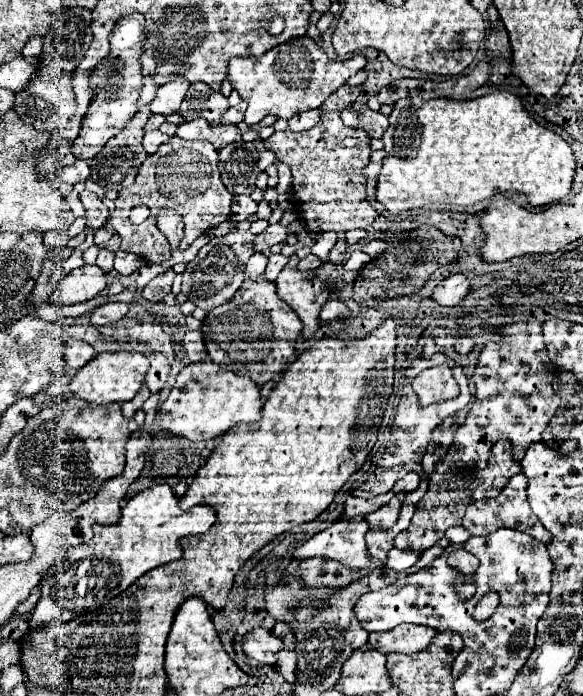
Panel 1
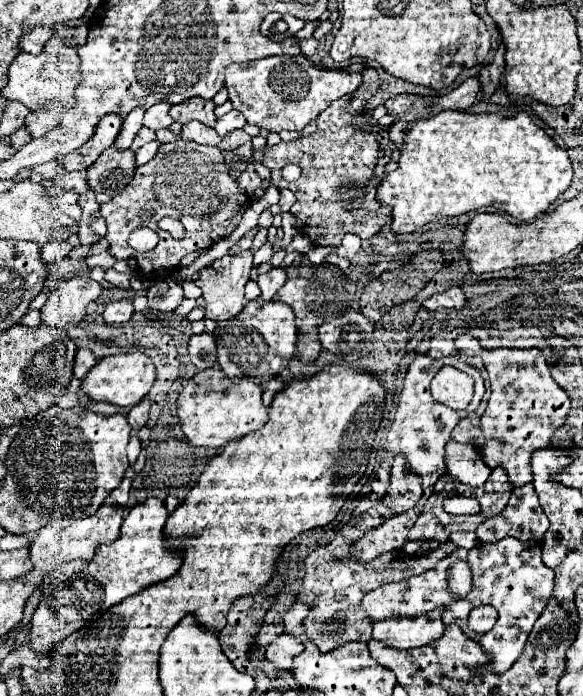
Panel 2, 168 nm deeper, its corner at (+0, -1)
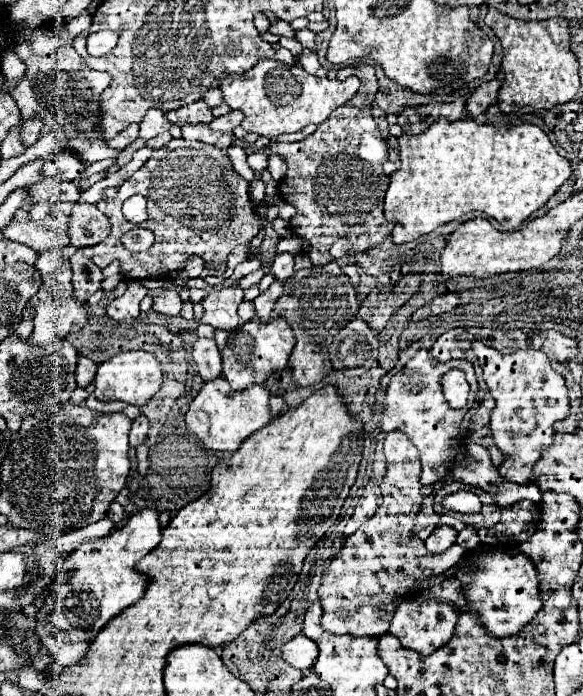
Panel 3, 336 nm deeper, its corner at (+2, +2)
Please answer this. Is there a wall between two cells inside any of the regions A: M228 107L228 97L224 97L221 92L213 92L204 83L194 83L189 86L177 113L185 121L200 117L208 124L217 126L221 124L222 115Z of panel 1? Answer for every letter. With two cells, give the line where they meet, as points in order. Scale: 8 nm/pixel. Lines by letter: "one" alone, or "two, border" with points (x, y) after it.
A: one

